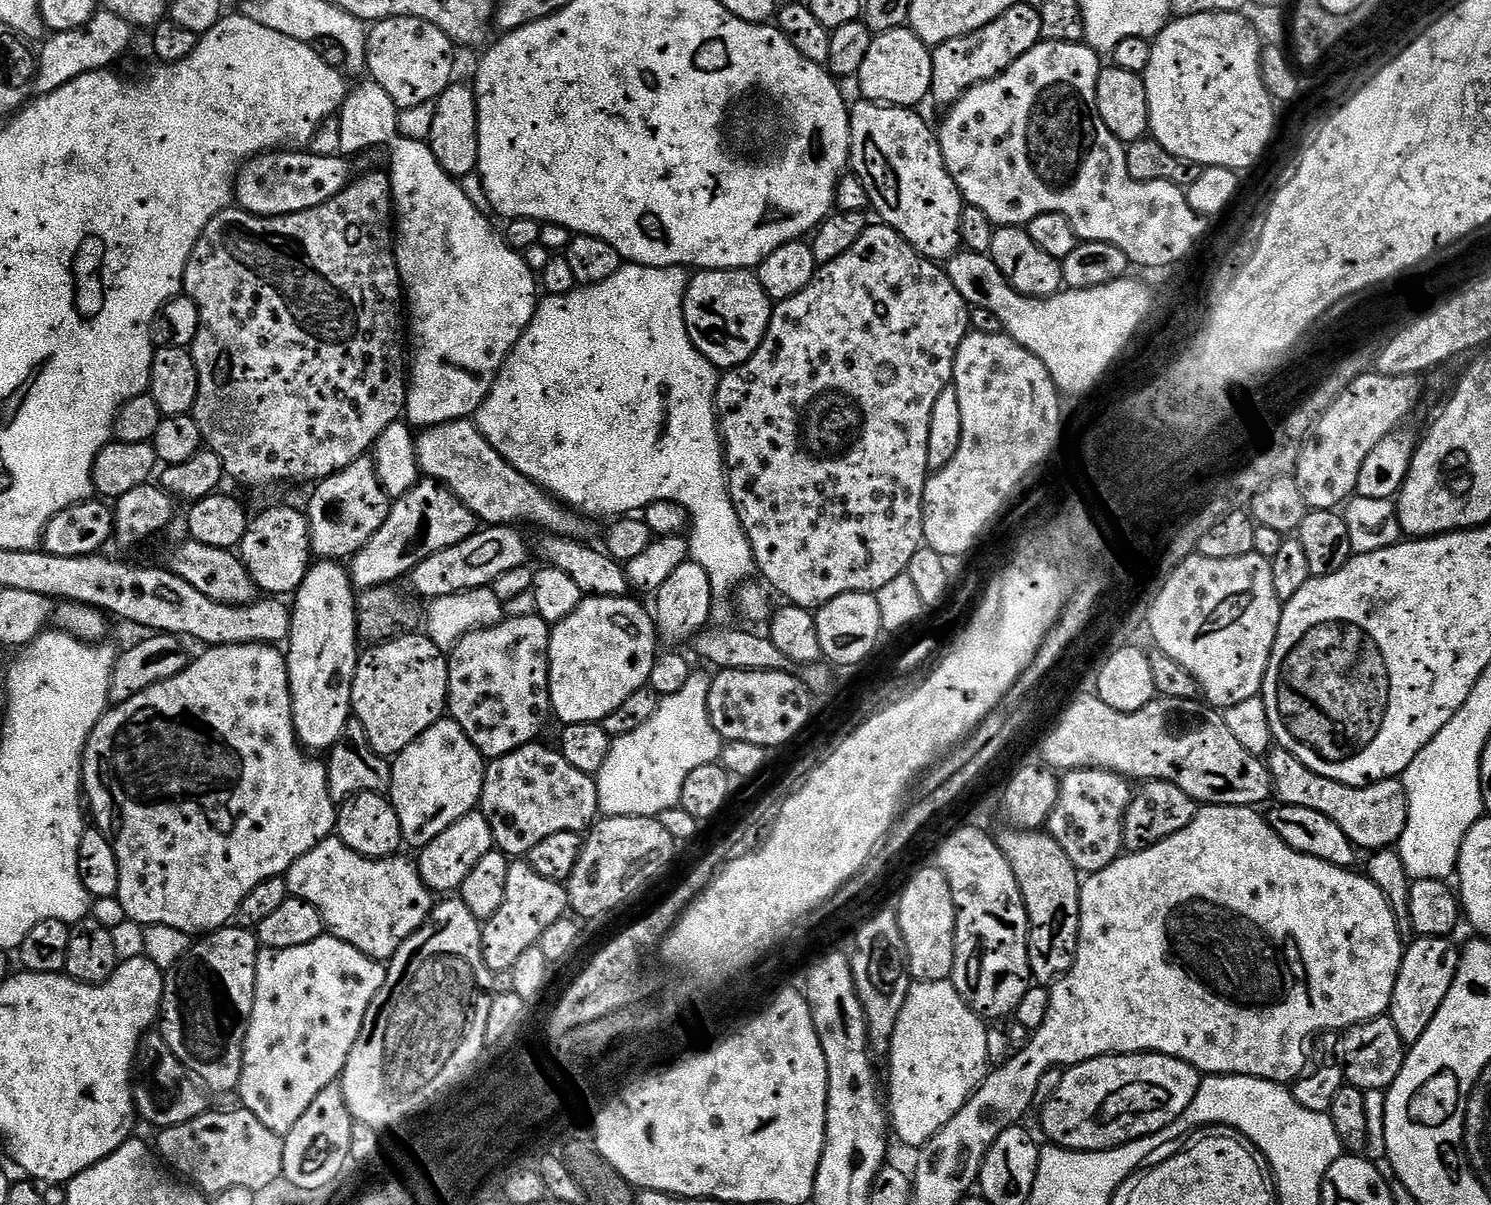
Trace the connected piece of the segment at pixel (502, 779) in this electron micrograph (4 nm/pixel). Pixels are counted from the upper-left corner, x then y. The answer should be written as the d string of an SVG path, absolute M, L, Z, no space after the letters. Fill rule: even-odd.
M533 742L487 765L479 811L490 822L494 844L509 858L524 858L550 834L591 829L601 815L595 775L570 766L564 753Z

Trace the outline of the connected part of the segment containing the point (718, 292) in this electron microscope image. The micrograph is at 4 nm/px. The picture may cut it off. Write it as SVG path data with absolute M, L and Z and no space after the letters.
M700 270L689 279L688 293L684 295L684 317L697 350L717 369L738 368L762 346L772 321L774 301L760 284L759 275L748 270Z

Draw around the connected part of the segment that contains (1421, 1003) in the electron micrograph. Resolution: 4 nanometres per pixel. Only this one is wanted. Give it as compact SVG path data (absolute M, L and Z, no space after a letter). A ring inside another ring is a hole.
M1421 936L1413 939L1404 949L1404 961L1394 990L1390 1018L1405 1045L1416 1044L1418 1038L1426 1034L1430 1022L1438 1014L1446 996L1450 994L1462 955L1461 949L1455 948L1452 942L1446 936Z

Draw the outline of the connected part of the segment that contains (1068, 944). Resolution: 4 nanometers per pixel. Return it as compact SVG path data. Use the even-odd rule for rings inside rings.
M1008 830L998 840L1016 872L1028 902L1029 913L1037 925L1048 928L1048 976L1055 982L1075 966L1080 946L1080 885L1082 876L1070 862L1066 850L1044 830Z

